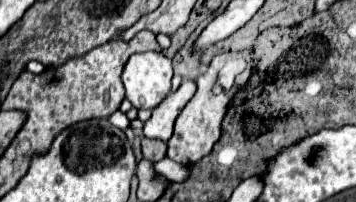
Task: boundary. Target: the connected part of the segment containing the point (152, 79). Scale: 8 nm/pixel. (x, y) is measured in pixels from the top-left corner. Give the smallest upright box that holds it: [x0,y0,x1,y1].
[122,52,172,108]

